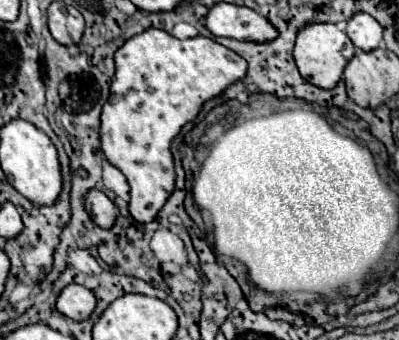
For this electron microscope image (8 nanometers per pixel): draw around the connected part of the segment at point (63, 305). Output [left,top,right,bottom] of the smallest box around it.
[56,285,96,321]

